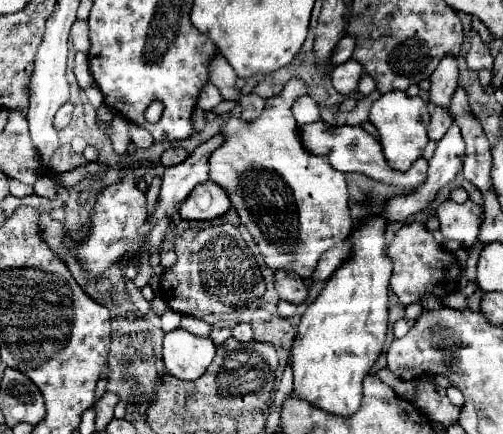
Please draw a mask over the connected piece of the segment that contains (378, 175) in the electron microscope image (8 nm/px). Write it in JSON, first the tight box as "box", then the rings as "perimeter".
{"box":[298,120,428,190],"perimeter":[[[318,120],[312,124],[300,124],[298,134],[300,134],[306,150],[310,150],[316,156],[326,156],[328,162],[332,164],[332,168],[336,168],[340,172],[362,172],[374,180],[394,184],[394,186],[400,186],[406,190],[412,190],[414,186],[418,186],[420,182],[426,180],[428,162],[424,158],[418,158],[406,174],[400,174],[400,172],[392,170],[388,166],[388,162],[384,160],[380,142],[376,138],[372,138],[368,132],[364,132],[360,126],[330,126],[326,122]]]}

